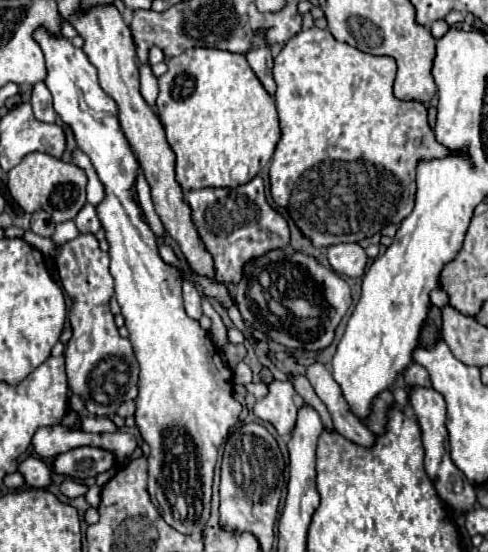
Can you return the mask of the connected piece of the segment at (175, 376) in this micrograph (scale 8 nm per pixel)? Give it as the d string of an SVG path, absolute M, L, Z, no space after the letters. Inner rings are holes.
M44 28L36 30L34 38L46 56L48 78L44 82L54 96L54 110L74 132L78 148L88 154L104 184L106 196L96 206L96 212L110 244L114 296L140 366L134 418L142 440L150 446L148 492L160 516L172 528L200 536L210 518L212 476L220 446L242 412L242 406L232 398L232 370L212 344L210 334L184 312L180 270L162 260L158 240L134 198L138 162L120 128L116 102L98 84L96 68L82 48L74 48L68 38L56 38ZM82 99L94 114L82 108ZM172 430L190 434L192 444L164 442L164 436Z

